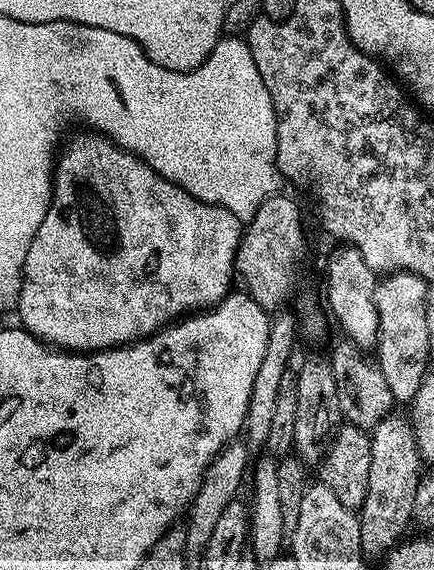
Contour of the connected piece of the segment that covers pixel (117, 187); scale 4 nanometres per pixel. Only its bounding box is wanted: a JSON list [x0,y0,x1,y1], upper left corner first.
[16,131,243,353]

